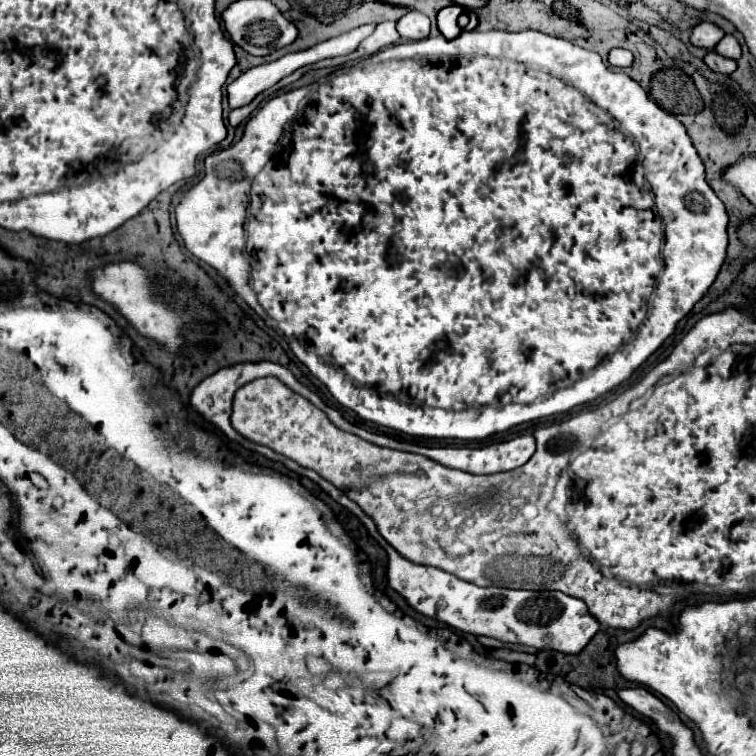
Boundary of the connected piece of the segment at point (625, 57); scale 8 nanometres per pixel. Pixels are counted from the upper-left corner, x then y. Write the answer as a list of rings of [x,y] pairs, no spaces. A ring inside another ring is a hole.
[[[614,48],[608,56],[610,64],[612,66],[632,66],[634,62],[634,54],[630,50],[624,50],[624,48]]]

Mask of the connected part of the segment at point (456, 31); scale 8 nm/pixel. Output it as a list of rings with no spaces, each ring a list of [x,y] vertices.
[[[456,4],[446,6],[446,8],[442,8],[438,12],[438,28],[448,40],[452,40],[452,38],[456,38],[456,36],[460,36],[464,32],[464,28],[458,26],[458,16],[462,12],[464,12],[464,8],[456,6]]]

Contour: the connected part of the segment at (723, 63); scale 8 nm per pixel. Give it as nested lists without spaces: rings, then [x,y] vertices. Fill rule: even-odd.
[[[708,50],[708,54],[704,56],[704,62],[714,72],[720,72],[720,74],[732,74],[736,70],[736,60],[726,58],[726,56],[720,56],[716,50]]]

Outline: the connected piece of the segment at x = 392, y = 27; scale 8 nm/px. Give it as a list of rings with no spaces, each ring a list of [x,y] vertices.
[[[380,22],[376,24],[374,32],[362,40],[362,44],[348,56],[340,56],[336,58],[330,58],[330,60],[322,60],[318,64],[314,64],[314,68],[328,68],[338,67],[340,64],[346,64],[346,62],[352,62],[362,58],[362,56],[370,56],[370,54],[376,54],[378,50],[386,48],[386,46],[392,46],[400,40],[400,34],[396,30],[396,22]]]

